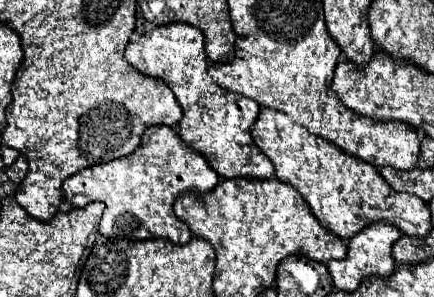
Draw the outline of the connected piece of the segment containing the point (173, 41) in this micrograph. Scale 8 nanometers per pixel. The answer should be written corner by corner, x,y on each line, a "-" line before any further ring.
169,23
169,25
159,25
151,29
149,33
141,35
137,41
131,41
125,49
125,59
141,73
159,77
163,79
171,91
175,93
181,109
183,109
183,119
179,121
179,135
181,139
197,149
209,165
219,173
221,179
235,179
235,177
259,177
259,179
273,179
273,163
257,149
257,145
251,139
251,125
257,121
259,115
259,105
253,99
241,97
237,93
229,93
227,89
221,89
207,73
207,55
205,55
205,35
201,29
195,25
187,23

